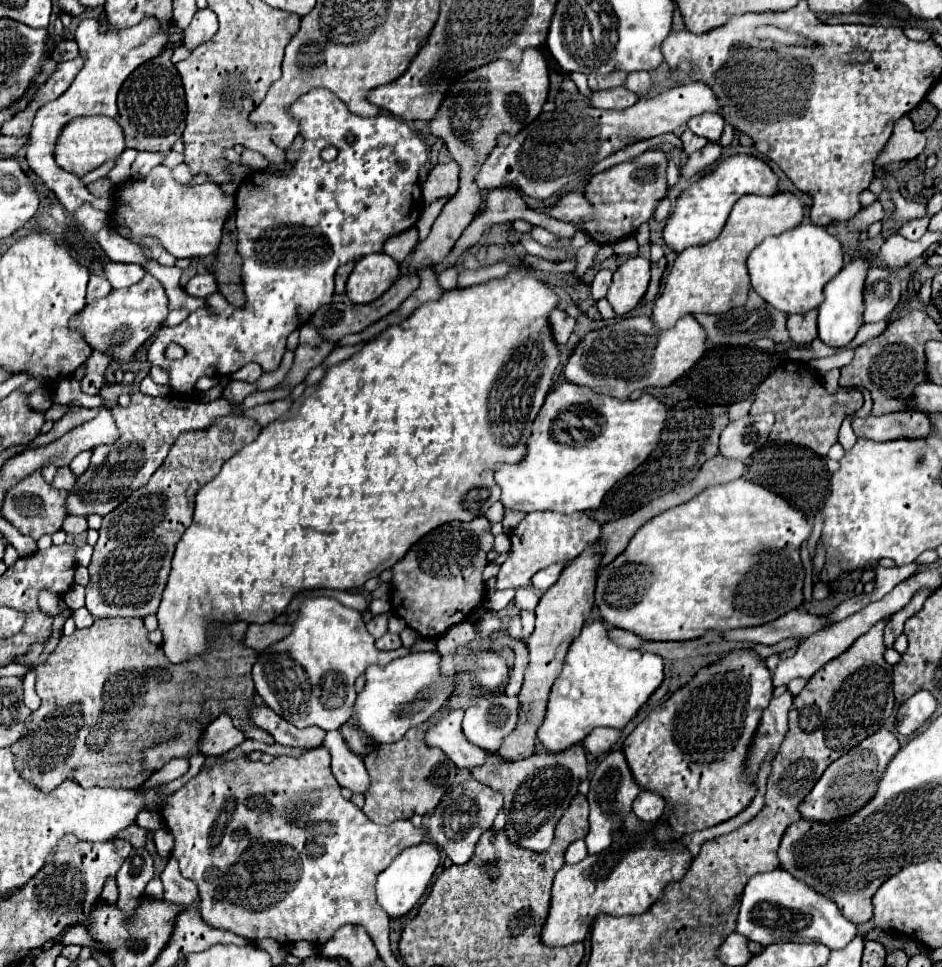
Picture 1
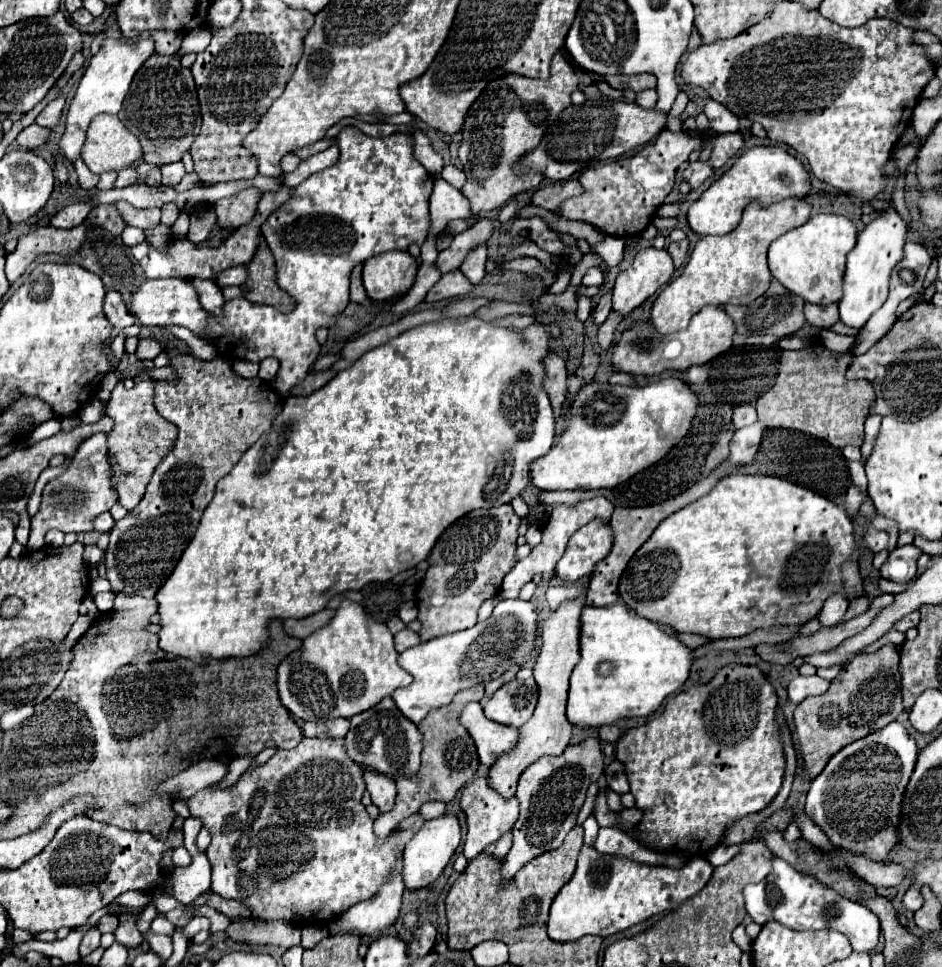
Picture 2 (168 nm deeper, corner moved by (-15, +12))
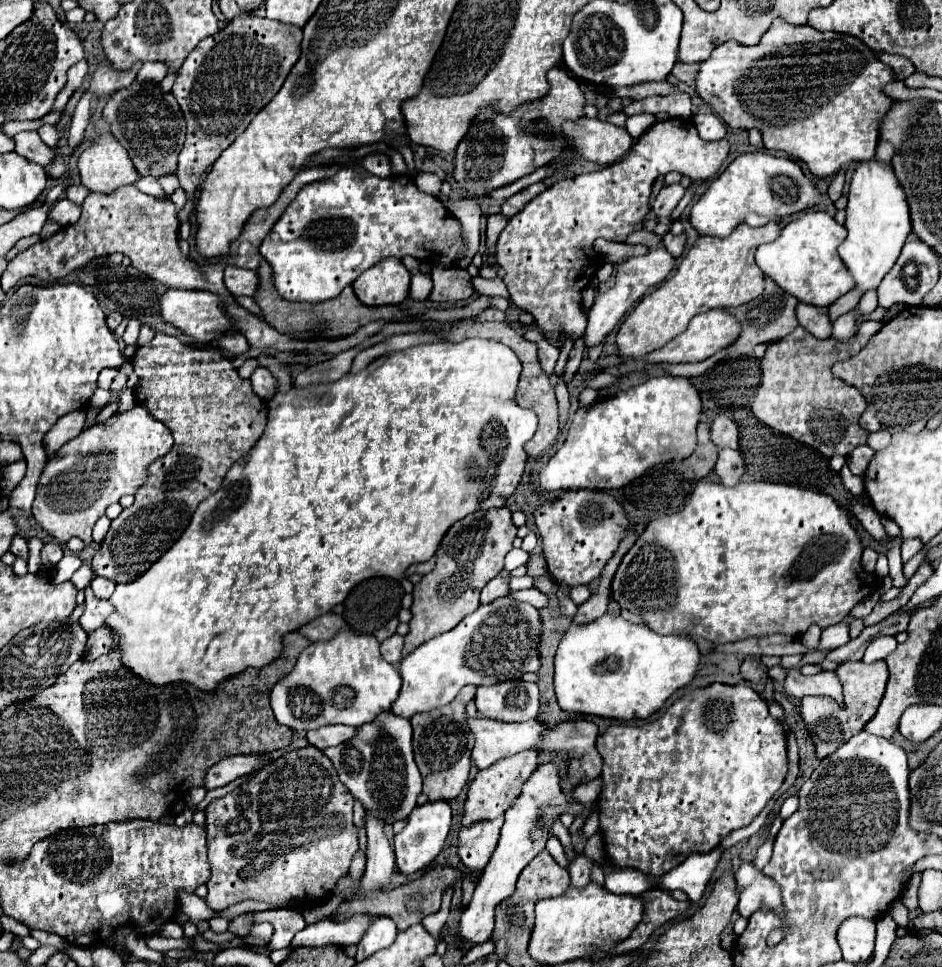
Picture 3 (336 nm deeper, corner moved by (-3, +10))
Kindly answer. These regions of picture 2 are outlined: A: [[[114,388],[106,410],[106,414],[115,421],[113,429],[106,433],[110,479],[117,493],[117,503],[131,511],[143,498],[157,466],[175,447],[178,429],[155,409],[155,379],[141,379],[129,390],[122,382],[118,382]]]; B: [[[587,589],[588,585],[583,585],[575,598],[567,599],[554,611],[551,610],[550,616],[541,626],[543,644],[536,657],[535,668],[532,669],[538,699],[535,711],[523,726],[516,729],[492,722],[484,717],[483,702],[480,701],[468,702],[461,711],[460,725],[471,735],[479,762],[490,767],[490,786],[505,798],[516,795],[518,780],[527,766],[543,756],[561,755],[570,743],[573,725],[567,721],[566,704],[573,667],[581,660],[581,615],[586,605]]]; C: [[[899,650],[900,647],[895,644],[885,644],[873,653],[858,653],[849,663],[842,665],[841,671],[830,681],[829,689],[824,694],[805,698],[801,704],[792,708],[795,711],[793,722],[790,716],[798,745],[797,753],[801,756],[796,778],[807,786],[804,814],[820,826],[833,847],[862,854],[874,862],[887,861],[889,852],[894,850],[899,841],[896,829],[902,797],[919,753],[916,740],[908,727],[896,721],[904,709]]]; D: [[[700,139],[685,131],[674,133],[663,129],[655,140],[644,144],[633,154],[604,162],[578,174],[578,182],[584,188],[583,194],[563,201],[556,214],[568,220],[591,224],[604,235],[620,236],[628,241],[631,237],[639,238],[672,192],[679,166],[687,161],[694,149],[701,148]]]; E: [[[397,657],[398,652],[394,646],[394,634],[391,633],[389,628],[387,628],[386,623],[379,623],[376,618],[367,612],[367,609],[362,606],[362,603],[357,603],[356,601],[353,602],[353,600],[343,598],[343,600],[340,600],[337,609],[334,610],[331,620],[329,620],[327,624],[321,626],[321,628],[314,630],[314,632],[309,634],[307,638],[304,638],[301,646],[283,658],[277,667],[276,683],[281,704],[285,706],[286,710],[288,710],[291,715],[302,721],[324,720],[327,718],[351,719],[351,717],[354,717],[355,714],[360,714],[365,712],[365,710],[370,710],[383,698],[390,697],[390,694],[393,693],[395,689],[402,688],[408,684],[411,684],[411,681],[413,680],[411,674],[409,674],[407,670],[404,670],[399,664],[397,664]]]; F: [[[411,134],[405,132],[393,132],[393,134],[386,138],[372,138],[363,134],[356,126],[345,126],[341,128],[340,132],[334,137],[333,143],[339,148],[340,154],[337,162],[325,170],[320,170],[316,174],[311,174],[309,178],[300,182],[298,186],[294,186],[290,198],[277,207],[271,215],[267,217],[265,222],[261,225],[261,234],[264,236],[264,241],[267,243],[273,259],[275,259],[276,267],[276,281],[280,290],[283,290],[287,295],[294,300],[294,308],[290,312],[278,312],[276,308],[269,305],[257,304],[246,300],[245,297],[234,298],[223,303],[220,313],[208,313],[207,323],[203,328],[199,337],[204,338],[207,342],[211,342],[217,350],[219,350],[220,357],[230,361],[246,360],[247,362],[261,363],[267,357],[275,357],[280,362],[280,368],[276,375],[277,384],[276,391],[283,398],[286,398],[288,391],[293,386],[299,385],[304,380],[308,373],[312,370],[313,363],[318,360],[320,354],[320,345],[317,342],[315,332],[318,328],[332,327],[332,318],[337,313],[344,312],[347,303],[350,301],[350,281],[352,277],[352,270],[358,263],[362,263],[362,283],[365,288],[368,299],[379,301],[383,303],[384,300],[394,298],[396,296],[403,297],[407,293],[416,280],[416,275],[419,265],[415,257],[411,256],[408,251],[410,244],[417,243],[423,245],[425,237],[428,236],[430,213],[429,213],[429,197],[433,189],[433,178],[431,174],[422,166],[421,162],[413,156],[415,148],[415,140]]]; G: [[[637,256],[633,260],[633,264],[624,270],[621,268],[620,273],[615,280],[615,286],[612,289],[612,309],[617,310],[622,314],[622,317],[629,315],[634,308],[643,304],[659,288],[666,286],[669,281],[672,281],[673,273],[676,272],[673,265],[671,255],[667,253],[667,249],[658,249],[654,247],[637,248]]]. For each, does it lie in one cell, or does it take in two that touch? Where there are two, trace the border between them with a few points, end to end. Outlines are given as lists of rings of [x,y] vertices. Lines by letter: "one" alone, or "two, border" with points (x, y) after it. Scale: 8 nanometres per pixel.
A: one
B: two, border (518, 729), (518, 736), (514, 745), (508, 752), (503, 752), (490, 767)
C: two, border (895, 721), (893, 720), (879, 729), (845, 745), (824, 766), (808, 786)
D: one
E: one
F: two, border (407, 251), (404, 249), (382, 251), (372, 255), (362, 263)
G: one

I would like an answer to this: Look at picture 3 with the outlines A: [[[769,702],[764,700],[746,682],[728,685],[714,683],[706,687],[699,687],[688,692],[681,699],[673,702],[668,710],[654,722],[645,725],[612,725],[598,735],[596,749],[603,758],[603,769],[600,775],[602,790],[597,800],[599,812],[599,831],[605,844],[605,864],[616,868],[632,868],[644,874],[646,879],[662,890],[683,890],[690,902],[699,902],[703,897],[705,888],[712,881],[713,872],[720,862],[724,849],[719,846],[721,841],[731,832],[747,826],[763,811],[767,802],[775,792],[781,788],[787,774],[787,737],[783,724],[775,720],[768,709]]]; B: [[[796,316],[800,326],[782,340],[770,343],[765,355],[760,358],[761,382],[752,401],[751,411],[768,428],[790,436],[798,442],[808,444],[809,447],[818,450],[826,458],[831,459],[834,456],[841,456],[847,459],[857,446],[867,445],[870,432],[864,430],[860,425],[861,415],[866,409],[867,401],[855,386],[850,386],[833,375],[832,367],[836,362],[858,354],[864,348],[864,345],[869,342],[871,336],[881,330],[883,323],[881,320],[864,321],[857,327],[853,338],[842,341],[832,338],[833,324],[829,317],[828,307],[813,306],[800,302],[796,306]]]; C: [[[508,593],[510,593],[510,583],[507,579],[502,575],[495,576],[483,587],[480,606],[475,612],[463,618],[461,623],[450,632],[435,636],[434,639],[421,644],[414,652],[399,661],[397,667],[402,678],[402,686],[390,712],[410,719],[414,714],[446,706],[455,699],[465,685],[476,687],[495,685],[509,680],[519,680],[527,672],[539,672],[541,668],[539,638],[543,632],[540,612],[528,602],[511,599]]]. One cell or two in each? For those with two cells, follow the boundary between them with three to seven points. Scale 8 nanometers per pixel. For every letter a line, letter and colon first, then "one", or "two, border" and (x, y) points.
A: two, border (719, 846), (710, 851), (694, 852), (672, 867), (657, 885)
B: two, border (800, 324), (820, 339), (831, 337)
C: two, border (507, 595), (505, 594), (487, 603), (480, 604)

